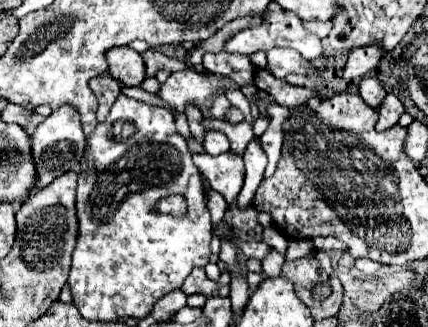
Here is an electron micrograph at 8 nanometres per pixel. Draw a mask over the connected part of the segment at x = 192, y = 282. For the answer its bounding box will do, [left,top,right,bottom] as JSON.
[182,268,218,296]

